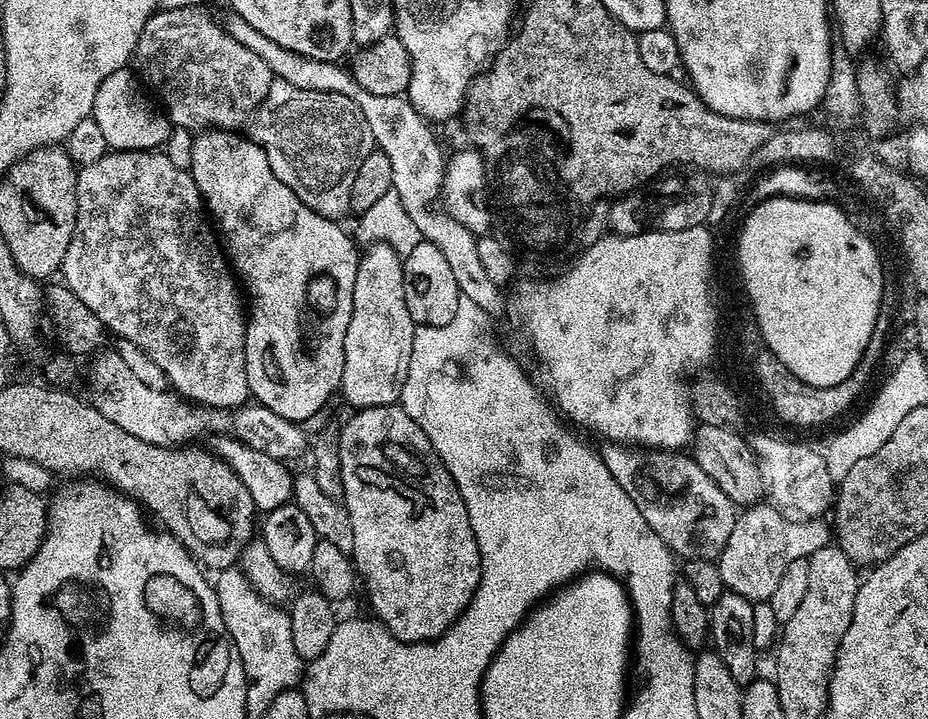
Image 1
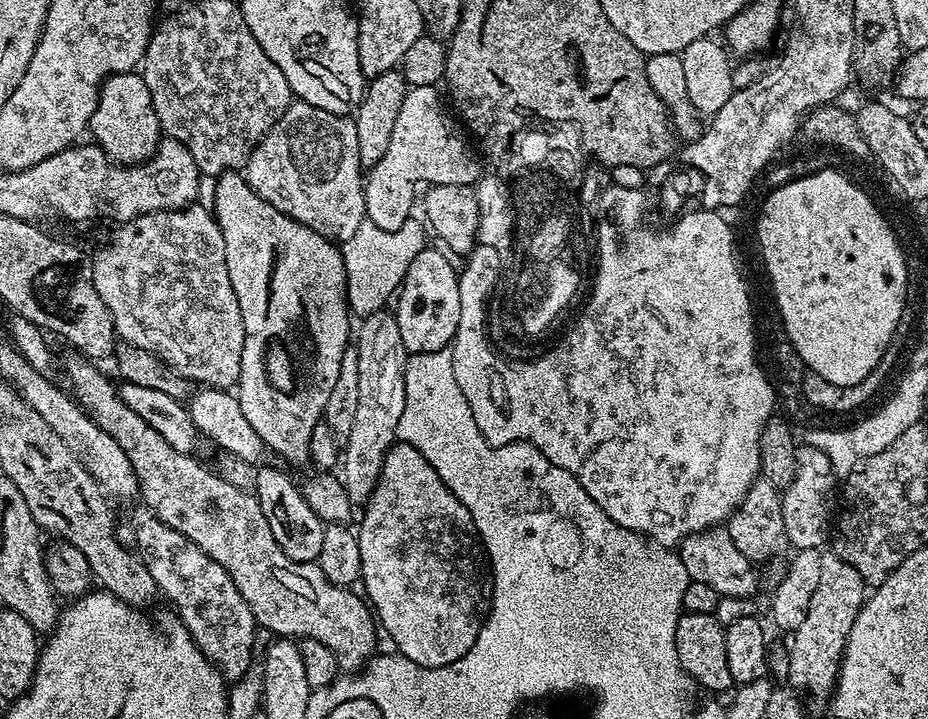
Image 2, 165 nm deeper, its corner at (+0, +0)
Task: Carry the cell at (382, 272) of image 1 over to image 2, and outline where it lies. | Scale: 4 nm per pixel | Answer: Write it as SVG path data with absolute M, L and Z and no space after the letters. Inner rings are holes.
M381 310L363 317L360 337L355 337L358 354L358 415L354 427L346 437L342 448L342 463L338 477L354 506L368 503L370 494L380 477L384 454L397 439L398 418L402 418L402 406L406 406L406 382L404 367L410 353L402 342L398 322L391 311Z

